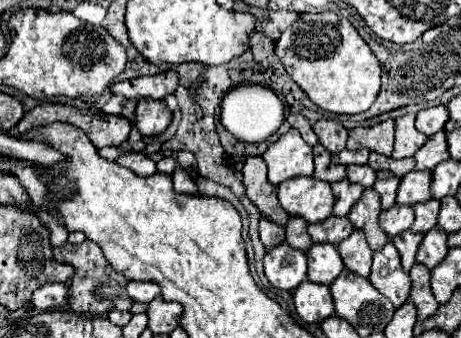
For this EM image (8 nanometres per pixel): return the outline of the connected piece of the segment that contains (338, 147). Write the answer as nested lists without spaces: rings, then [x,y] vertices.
[[[317,120],[315,126],[313,126],[315,134],[319,136],[319,142],[331,152],[331,154],[337,154],[345,148],[345,142],[347,142],[347,130],[335,122],[335,120]]]

